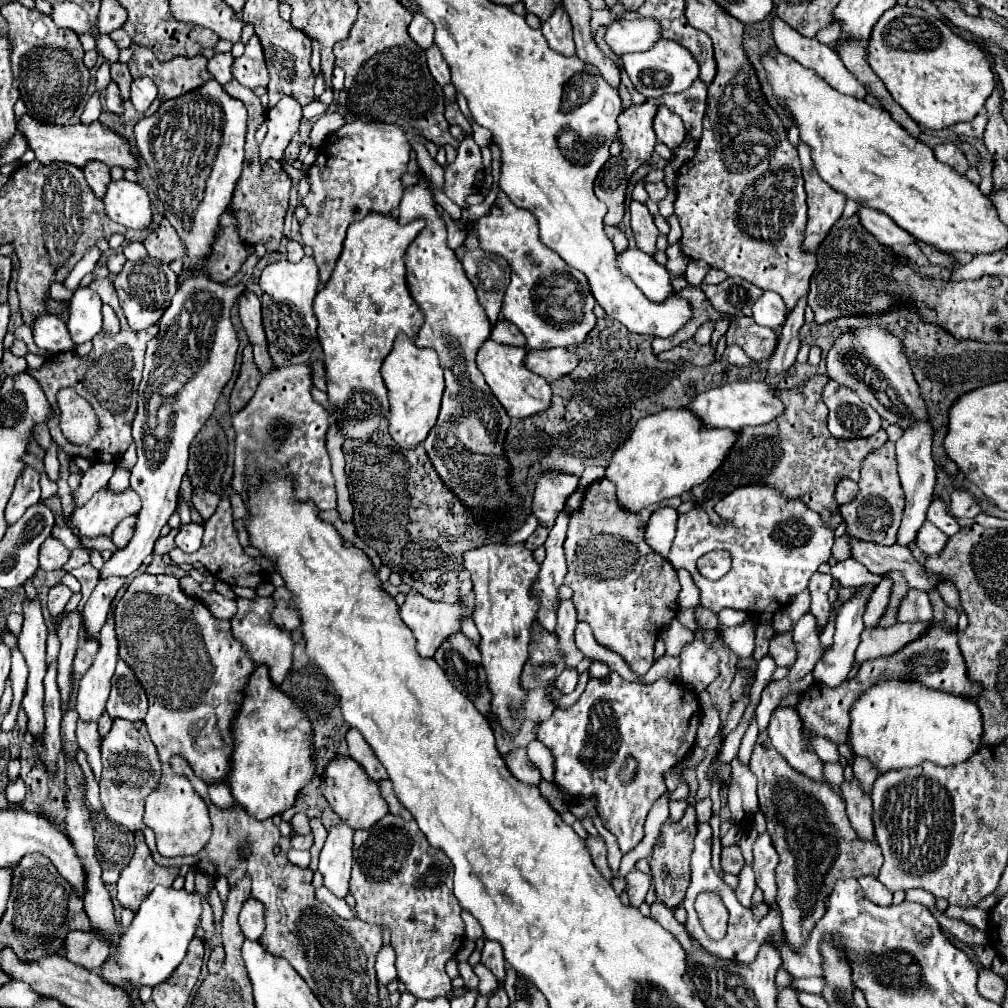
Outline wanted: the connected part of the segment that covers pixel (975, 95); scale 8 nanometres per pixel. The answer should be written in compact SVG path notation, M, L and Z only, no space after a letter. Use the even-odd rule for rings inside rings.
M889 8L871 32L867 60L893 100L917 124L931 130L973 120L995 88L995 74L985 52L955 36L949 26L921 8Z

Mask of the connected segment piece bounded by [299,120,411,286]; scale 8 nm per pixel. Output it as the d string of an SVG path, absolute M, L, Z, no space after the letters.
M355 120L333 134L327 136L323 146L317 150L317 158L313 166L307 170L307 180L309 180L309 194L303 198L303 206L307 208L307 216L303 222L299 222L299 232L301 232L301 244L313 248L313 258L319 268L319 286L323 286L335 268L335 262L341 254L341 246L345 240L345 230L351 222L361 220L367 216L367 212L375 210L381 214L395 212L405 186L401 184L401 176L407 172L407 162L409 162L409 142L403 134L403 130L395 124L385 124L385 122L363 122Z

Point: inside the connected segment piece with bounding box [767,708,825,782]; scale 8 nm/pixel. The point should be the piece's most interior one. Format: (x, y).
(786, 731)

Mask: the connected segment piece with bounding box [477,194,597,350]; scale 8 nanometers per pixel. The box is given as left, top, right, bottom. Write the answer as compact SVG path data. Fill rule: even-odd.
M497 194L489 216L477 220L479 244L483 250L503 256L511 264L511 282L503 298L503 318L515 324L527 338L527 350L569 348L585 340L597 318L593 314L595 298L585 276L567 266L553 250L541 244L539 226L529 210L517 208L505 194Z

